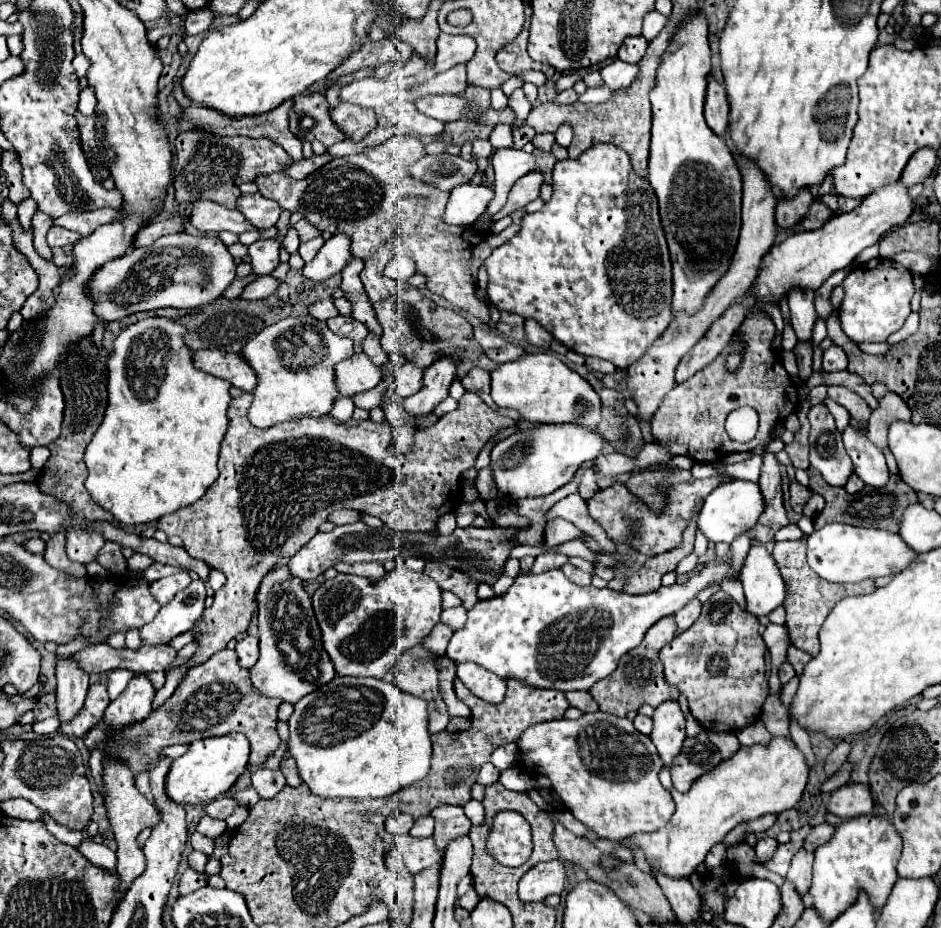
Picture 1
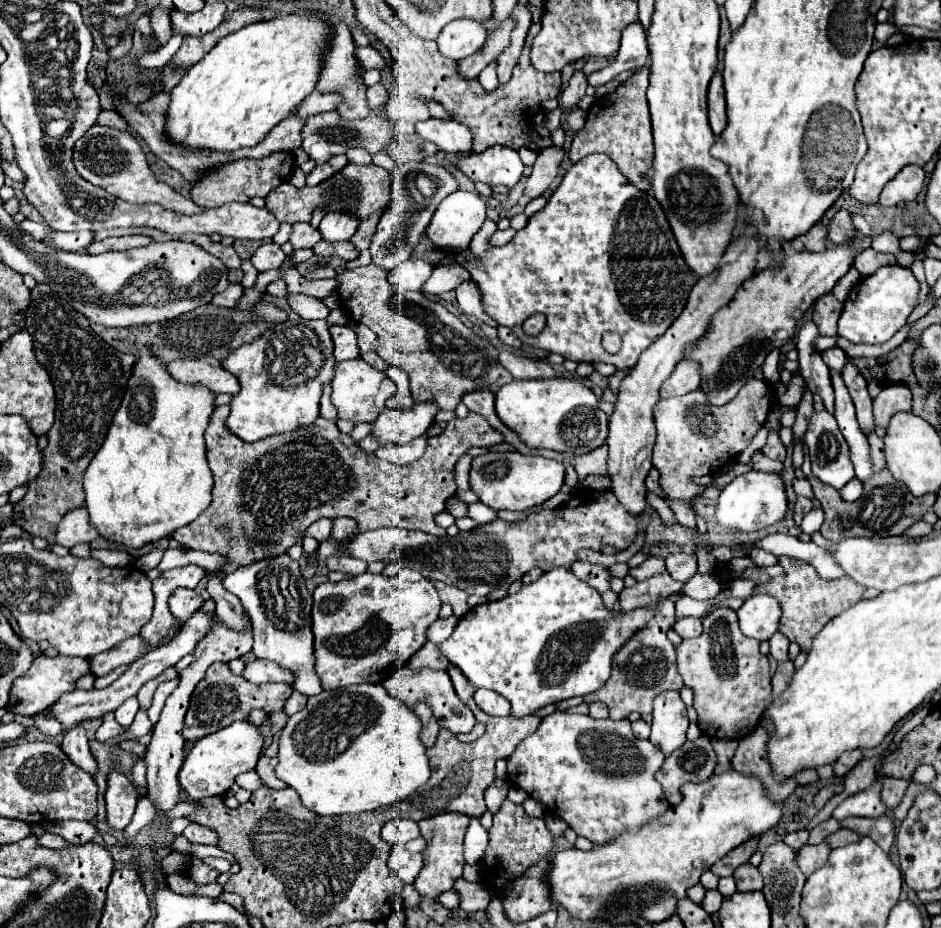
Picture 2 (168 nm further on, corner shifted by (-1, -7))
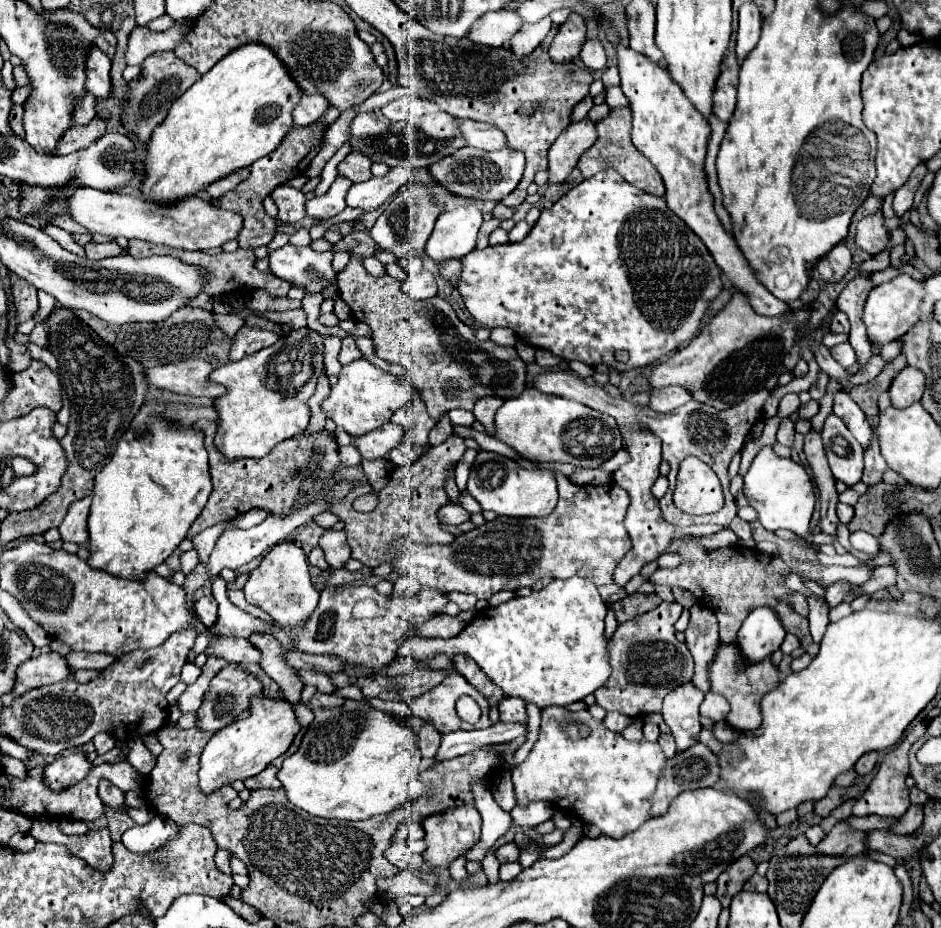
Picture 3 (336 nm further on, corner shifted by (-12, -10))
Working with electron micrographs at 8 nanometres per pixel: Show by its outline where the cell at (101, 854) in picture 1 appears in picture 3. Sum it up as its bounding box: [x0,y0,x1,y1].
[8,832,36,852]

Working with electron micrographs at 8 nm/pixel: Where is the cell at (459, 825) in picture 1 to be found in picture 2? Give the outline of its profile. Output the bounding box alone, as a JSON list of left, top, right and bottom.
[413,813,469,899]

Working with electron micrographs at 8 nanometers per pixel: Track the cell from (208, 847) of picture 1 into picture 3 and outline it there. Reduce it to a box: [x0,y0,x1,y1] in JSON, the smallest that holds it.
[214,850,232,874]

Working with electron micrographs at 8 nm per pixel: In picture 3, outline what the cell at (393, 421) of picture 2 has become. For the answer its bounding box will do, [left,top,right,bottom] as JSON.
[352,424,404,460]

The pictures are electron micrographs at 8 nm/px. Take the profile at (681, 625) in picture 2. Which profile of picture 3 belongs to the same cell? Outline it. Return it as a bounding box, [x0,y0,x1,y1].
[684,604,718,694]

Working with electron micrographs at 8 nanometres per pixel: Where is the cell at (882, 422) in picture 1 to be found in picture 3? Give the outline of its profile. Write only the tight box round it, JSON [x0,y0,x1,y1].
[890,366,924,410]

